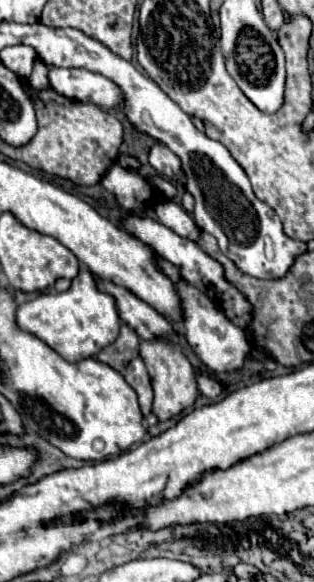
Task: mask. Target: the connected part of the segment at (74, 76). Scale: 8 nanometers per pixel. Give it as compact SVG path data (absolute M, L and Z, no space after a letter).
M49 68L49 80L51 88L59 92L65 98L79 100L79 102L91 102L99 108L119 108L123 102L121 88L97 74L89 72L85 68Z

